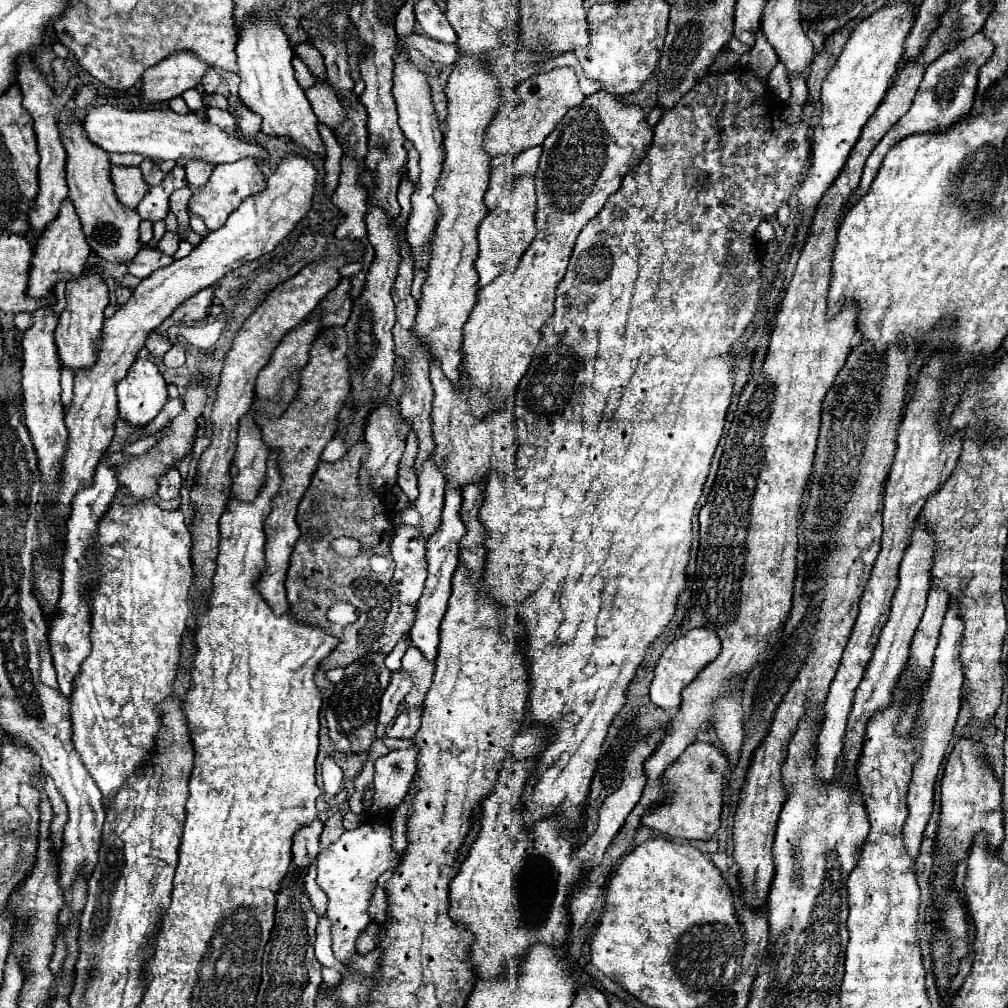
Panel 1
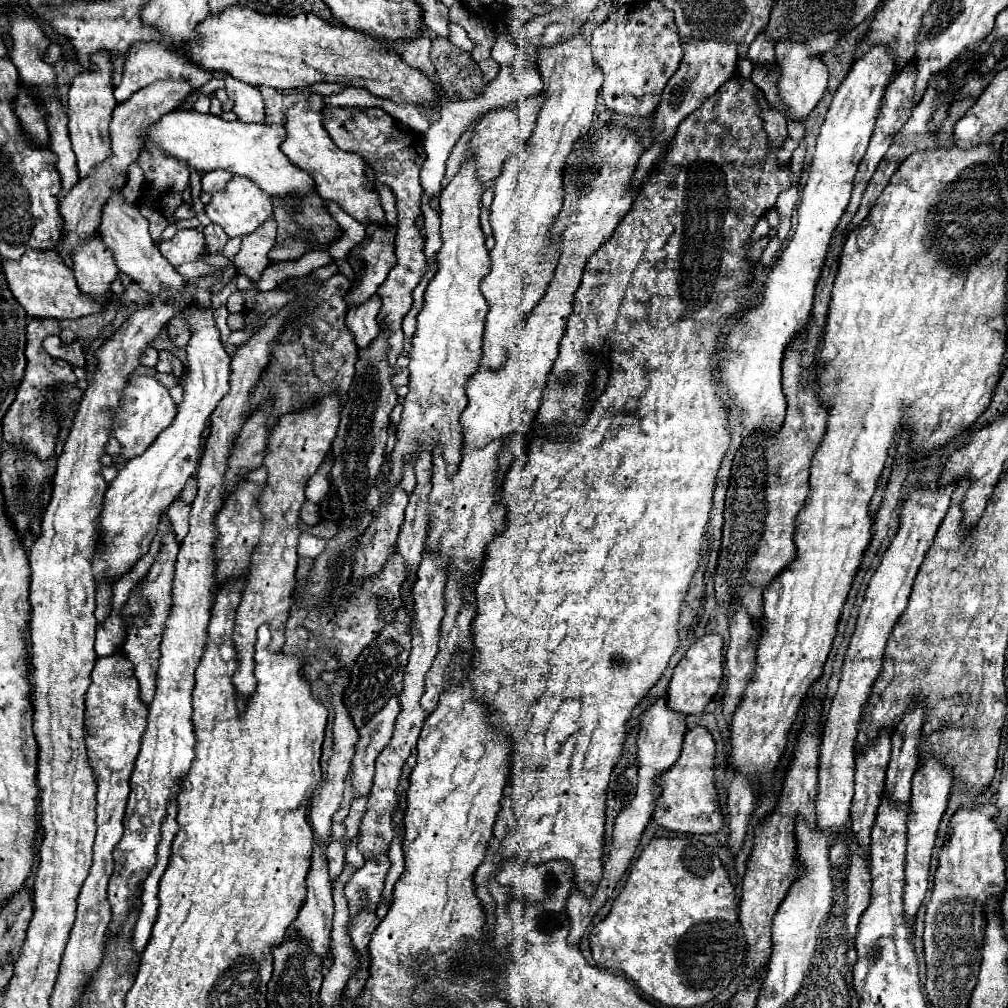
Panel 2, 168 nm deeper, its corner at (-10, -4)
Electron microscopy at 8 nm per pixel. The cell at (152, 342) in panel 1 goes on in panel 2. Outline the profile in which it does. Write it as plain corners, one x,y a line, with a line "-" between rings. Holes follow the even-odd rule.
159,351
157,371
161,371
161,373
175,373
177,377
181,377
181,373
183,373
183,363
181,363
171,351

